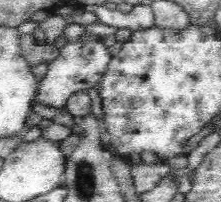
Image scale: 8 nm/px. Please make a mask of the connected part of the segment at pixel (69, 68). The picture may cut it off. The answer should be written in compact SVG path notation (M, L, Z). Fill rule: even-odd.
M93 36L87 42L70 42L61 48L59 56L48 65L48 71L38 82L36 95L32 100L31 112L35 112L35 106L46 106L61 110L67 99L79 90L88 90L100 84L105 74L107 65L111 60L107 46L103 45L101 38Z

